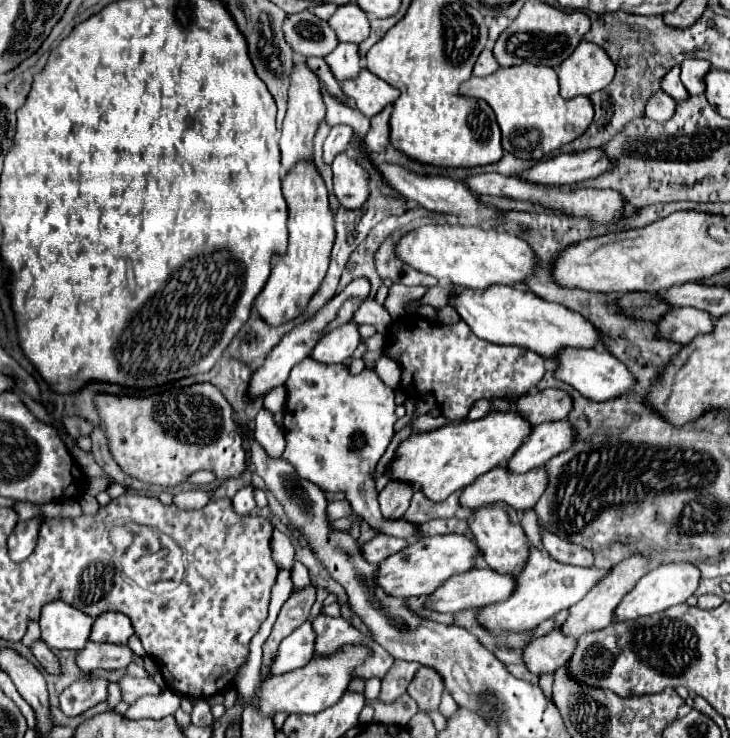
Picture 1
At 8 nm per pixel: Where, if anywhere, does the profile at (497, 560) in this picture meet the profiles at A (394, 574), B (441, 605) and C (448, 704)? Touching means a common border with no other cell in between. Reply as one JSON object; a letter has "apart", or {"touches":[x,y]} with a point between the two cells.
{"A":{"touches":[477,545]},"B":{"touches":[498,572]},"C":"apart"}

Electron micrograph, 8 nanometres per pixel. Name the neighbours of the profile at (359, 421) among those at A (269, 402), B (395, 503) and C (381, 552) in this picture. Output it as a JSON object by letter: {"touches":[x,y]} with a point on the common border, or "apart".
{"A":{"touches":[285,397]},"B":{"touches":[382,513]},"C":{"touches":[394,535]}}

